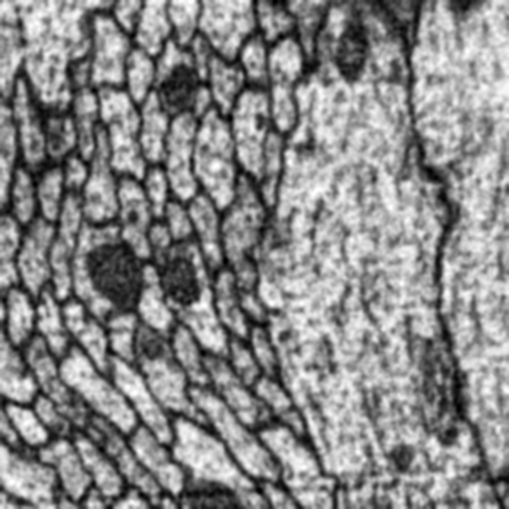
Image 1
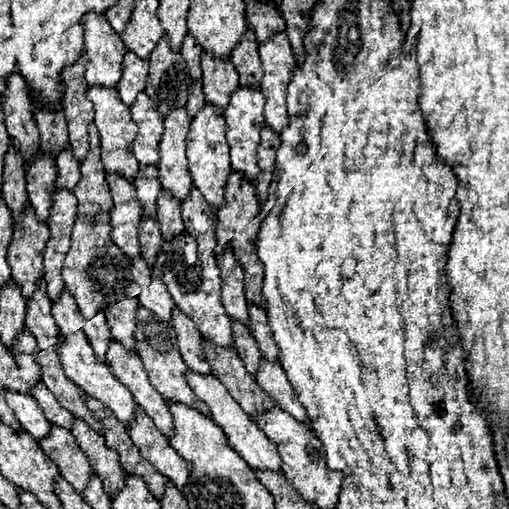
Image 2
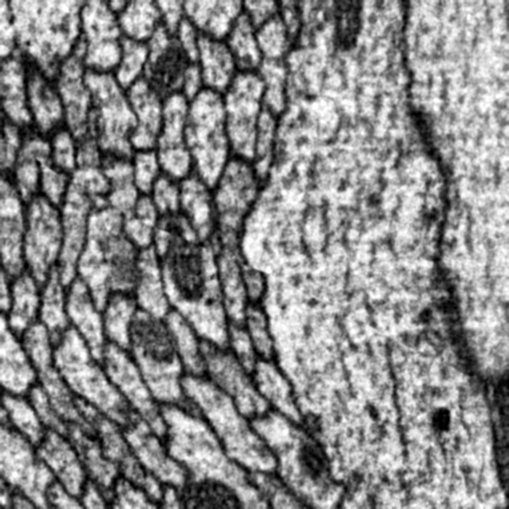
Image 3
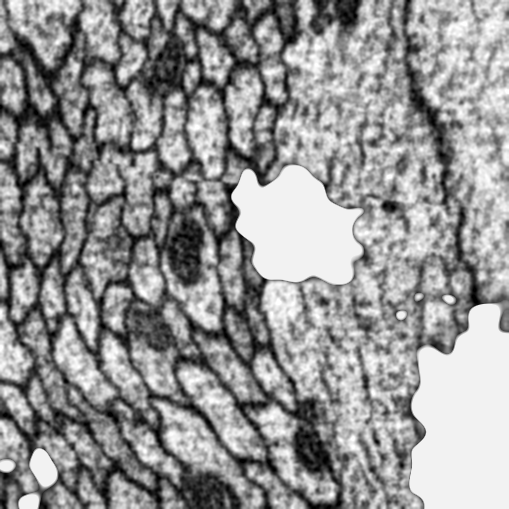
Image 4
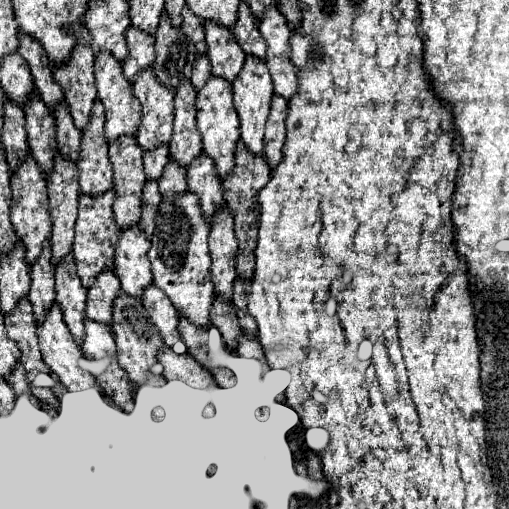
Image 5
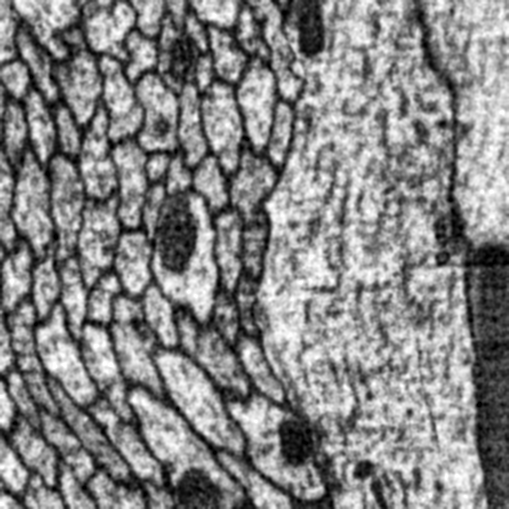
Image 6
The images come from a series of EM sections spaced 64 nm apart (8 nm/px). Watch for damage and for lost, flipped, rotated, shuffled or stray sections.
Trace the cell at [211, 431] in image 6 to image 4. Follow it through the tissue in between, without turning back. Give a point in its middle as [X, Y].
[240, 438]

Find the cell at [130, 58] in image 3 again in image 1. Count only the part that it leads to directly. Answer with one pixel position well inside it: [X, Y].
[140, 68]

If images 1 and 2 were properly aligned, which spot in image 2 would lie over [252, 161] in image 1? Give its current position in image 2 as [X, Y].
[245, 167]

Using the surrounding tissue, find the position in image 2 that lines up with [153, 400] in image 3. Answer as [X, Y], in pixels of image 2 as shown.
[152, 390]

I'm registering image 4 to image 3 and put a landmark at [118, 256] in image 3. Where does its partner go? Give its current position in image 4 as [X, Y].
[119, 253]

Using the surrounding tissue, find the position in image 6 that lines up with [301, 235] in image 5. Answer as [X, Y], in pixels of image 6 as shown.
[305, 244]

